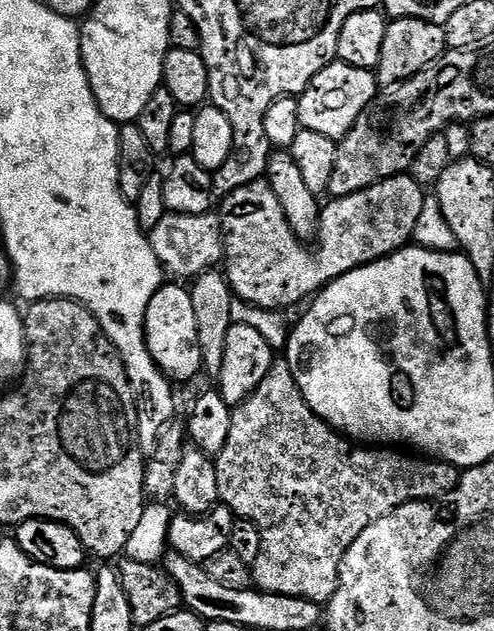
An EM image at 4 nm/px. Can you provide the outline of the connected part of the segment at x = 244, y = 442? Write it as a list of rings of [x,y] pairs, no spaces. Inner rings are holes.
[[[287,360],[273,361],[266,380],[251,394],[241,406],[235,407],[232,411],[232,423],[230,424],[230,440],[226,440],[226,448],[215,455],[216,471],[218,472],[218,488],[220,489],[220,502],[229,506],[237,519],[253,522],[260,530],[262,536],[262,552],[258,556],[255,566],[252,567],[252,581],[255,589],[265,594],[281,594],[282,596],[294,596],[305,598],[317,604],[327,604],[334,596],[334,592],[340,583],[340,565],[344,554],[370,528],[374,520],[394,512],[397,506],[407,502],[427,502],[439,500],[452,491],[460,483],[461,471],[448,462],[429,460],[424,456],[413,456],[408,452],[397,452],[392,448],[365,448],[360,444],[353,444],[345,435],[327,426],[323,420],[306,404],[294,376],[290,372],[290,364]]]

